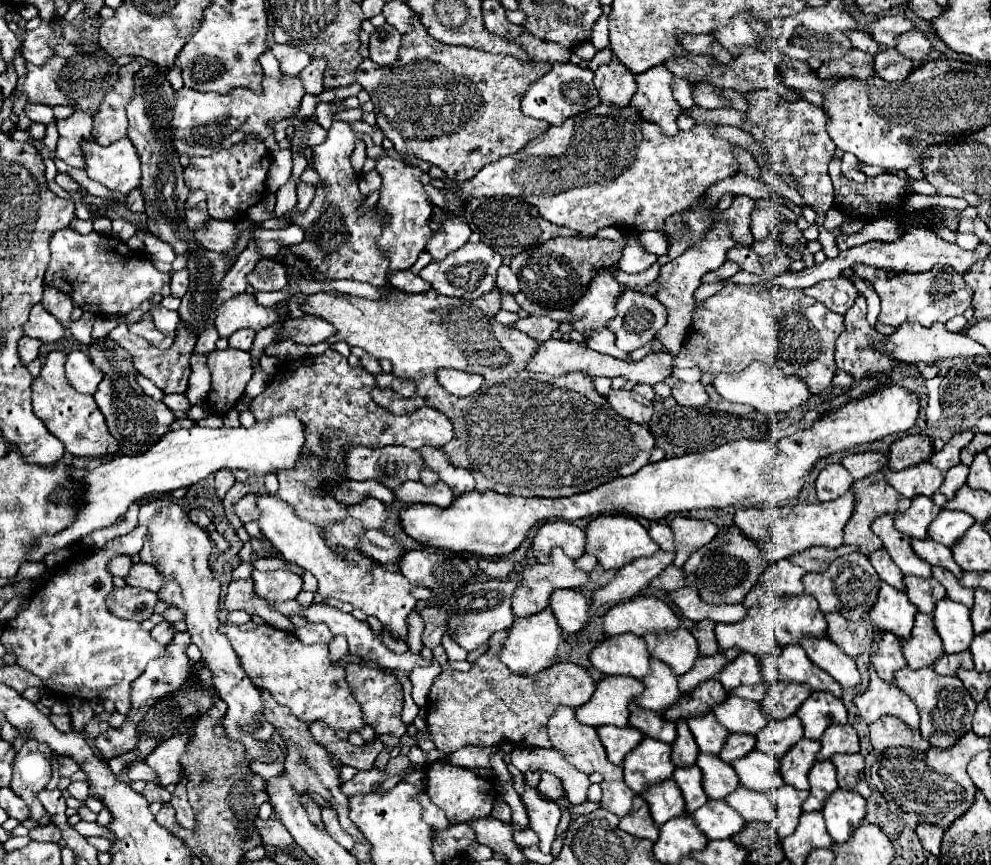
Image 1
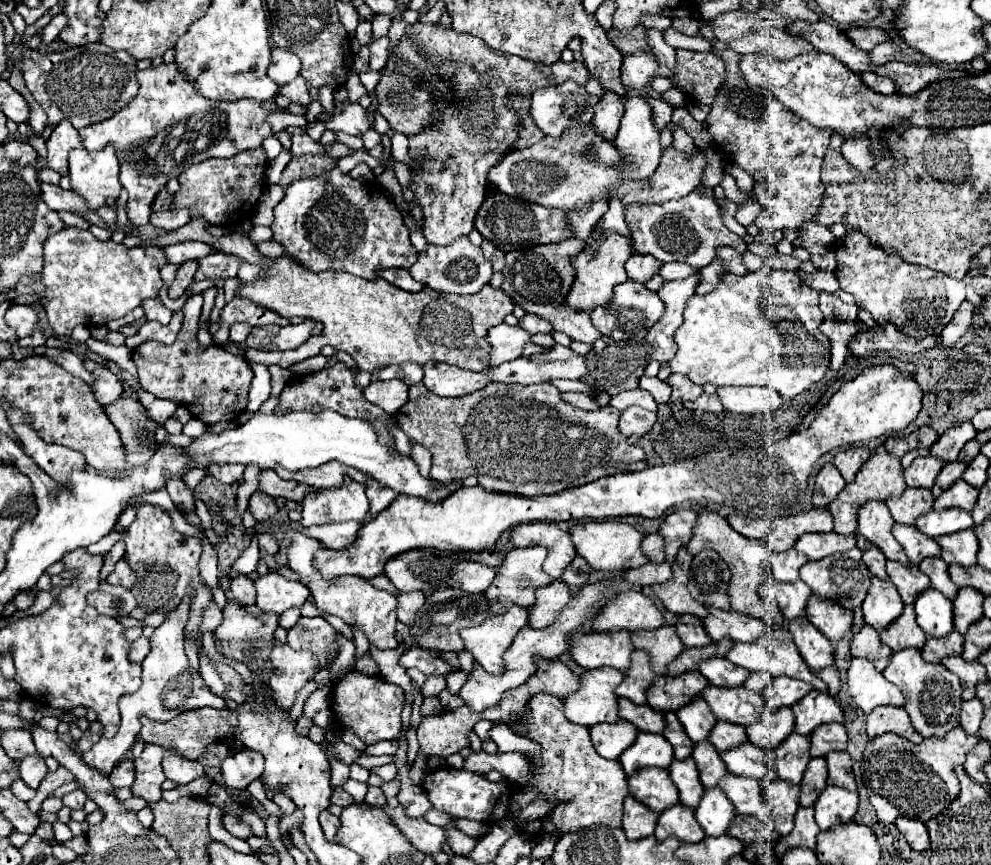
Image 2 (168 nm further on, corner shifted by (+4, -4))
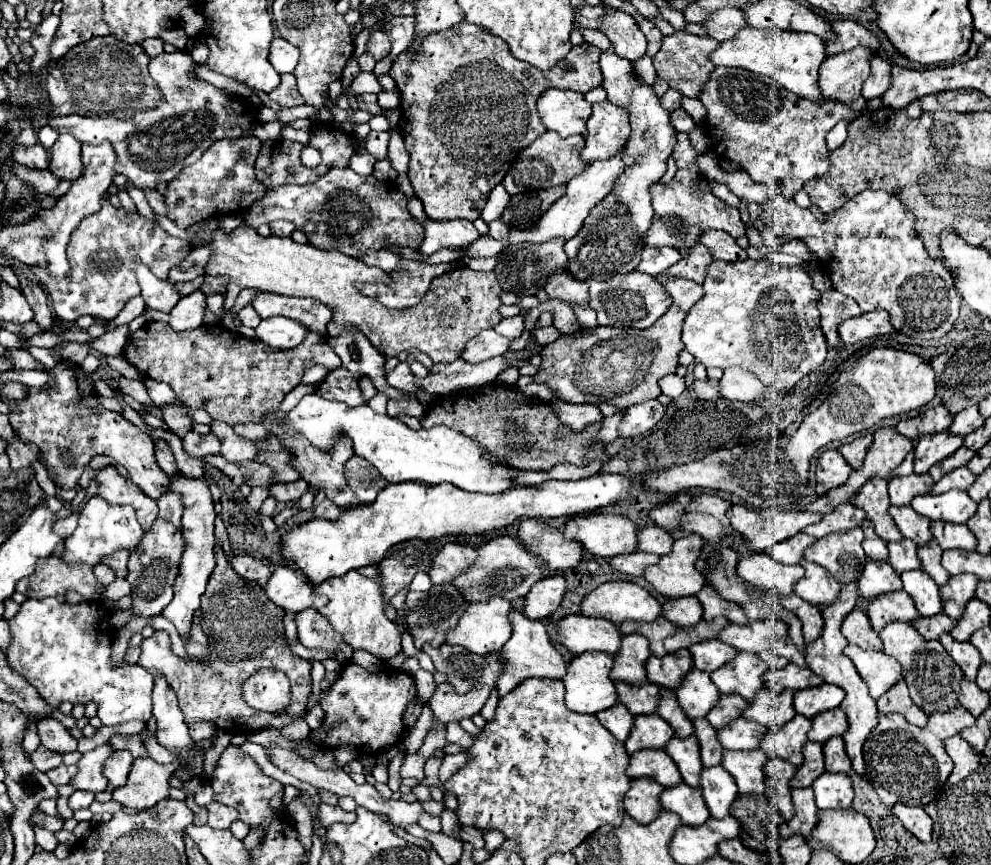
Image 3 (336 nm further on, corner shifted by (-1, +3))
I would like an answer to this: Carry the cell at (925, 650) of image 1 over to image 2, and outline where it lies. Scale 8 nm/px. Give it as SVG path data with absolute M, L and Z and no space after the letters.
M906 606L902 616L896 618L882 634L882 642L892 648L892 652L900 652L902 648L922 648L926 642L926 634L916 622L914 616L914 606Z

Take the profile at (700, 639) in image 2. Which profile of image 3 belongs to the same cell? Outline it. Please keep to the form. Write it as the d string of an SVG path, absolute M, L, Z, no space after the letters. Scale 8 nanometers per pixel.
M677 597L677 599L667 599L663 603L661 615L667 617L677 627L693 627L701 621L703 607L697 597Z

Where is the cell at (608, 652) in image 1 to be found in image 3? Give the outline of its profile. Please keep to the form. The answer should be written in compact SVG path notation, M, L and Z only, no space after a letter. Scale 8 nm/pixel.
M567 615L557 621L557 641L575 655L585 651L617 655L621 647L621 631L607 619Z

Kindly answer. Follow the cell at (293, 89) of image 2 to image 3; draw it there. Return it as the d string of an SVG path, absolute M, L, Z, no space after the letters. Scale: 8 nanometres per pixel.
M291 73L281 75L279 87L269 93L269 99L275 101L275 103L279 103L281 107L297 107L297 105L303 103L303 97L297 93L295 77Z

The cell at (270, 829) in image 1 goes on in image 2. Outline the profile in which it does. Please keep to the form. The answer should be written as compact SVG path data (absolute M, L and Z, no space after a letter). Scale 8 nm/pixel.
M224 816L224 828L236 838L244 838L246 840L246 838L252 836L252 828L248 824L244 824L242 820L234 818L234 816Z

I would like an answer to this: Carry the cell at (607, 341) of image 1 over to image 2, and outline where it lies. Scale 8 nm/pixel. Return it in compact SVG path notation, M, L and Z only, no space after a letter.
M524 304L526 312L542 316L554 324L556 330L568 334L576 342L594 344L602 334L594 328L588 312L574 312L566 304Z

